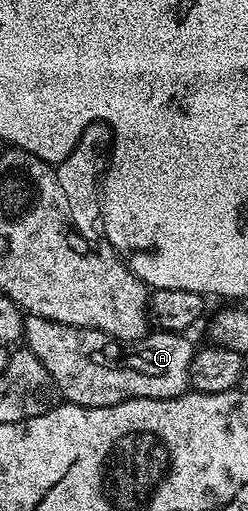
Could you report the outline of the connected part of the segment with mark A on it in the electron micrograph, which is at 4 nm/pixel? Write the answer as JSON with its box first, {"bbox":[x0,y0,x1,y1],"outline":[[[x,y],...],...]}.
{"bbox":[22,315,196,409],"outline":[[[33,315],[27,316],[22,323],[22,332],[24,334],[25,348],[29,349],[32,355],[36,355],[36,359],[40,359],[40,363],[44,363],[44,367],[48,371],[48,375],[54,380],[54,388],[59,394],[62,393],[67,402],[72,405],[82,405],[86,409],[92,407],[104,407],[105,405],[118,405],[122,401],[131,401],[133,397],[159,397],[160,399],[168,399],[169,397],[178,397],[180,394],[187,392],[190,384],[190,361],[194,358],[196,345],[189,341],[189,336],[181,333],[167,333],[165,331],[151,331],[146,334],[140,341],[133,342],[132,349],[134,353],[129,353],[129,348],[124,347],[123,342],[114,340],[107,333],[101,333],[98,329],[81,329],[75,325],[65,325],[64,323],[56,323],[52,319],[44,319]]]}

